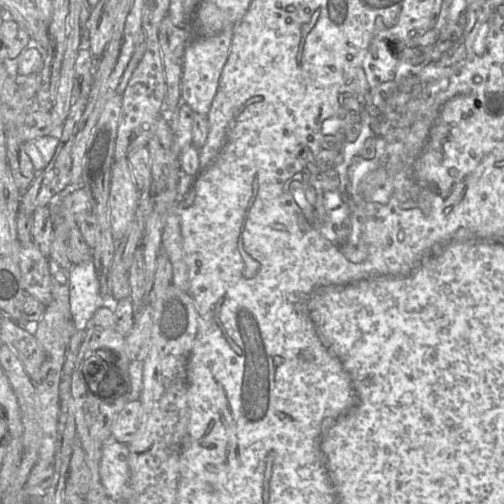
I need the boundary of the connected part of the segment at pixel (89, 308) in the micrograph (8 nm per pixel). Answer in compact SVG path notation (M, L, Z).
M93 260L72 265L69 277L69 302L77 331L84 330L95 312L108 303L101 294Z

